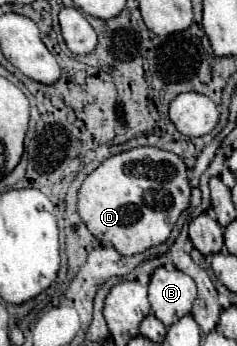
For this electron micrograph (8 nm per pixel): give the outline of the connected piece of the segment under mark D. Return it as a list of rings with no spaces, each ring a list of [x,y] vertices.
[[[136,147],[118,155],[108,157],[96,171],[92,171],[78,191],[78,215],[86,223],[88,231],[102,243],[112,243],[112,247],[122,255],[136,255],[154,245],[168,241],[178,217],[190,207],[190,181],[184,161],[170,151],[158,147]]]

